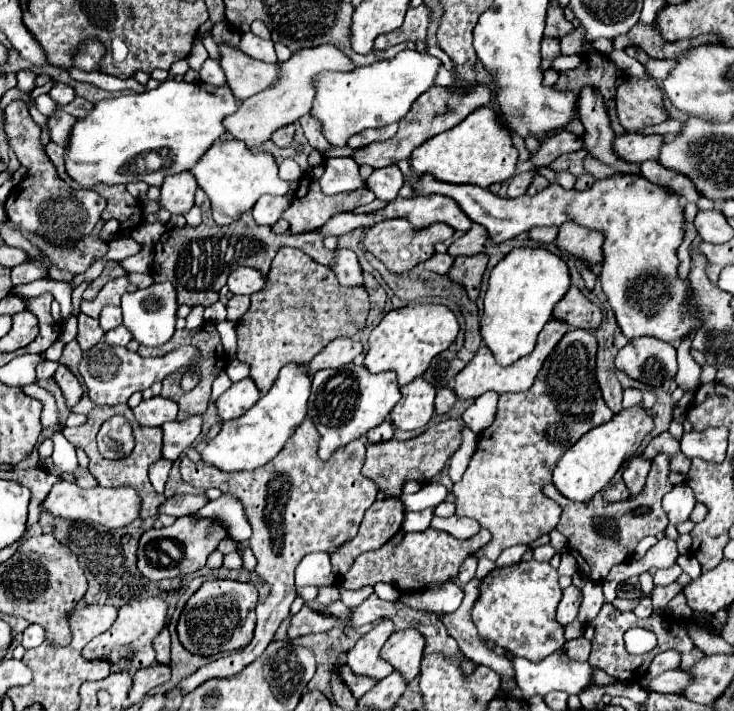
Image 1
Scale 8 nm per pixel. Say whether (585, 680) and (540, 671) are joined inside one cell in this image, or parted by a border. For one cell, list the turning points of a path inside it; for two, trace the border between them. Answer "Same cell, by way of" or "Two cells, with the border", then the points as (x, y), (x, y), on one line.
Same cell, by way of (562, 677)

